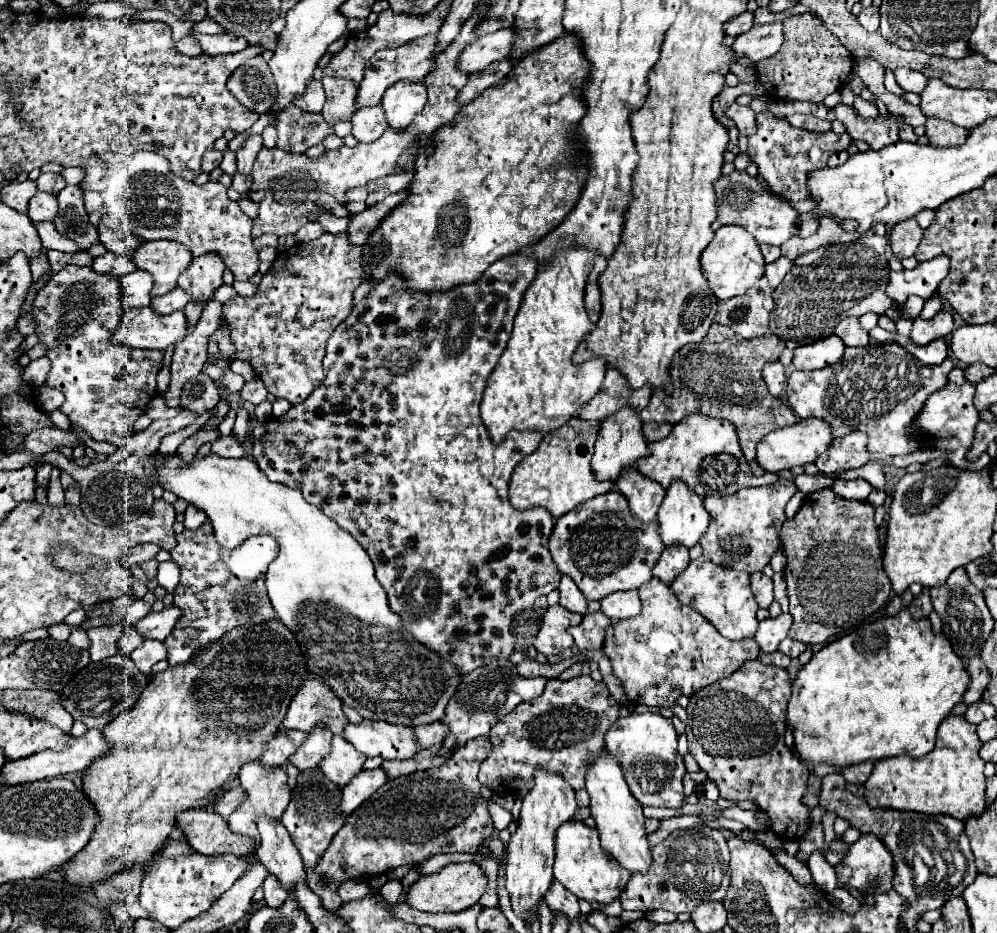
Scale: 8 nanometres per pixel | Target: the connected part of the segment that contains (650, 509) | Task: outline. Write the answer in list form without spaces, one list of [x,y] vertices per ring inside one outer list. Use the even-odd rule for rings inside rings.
[[[628,469],[616,483],[616,489],[626,497],[630,511],[644,523],[656,521],[656,513],[664,501],[666,491],[654,481],[640,477],[638,469]]]

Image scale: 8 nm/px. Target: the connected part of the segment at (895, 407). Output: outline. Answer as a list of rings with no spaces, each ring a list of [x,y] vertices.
[[[870,343],[868,347],[846,347],[844,357],[836,365],[828,365],[828,369],[792,371],[786,381],[786,399],[800,419],[820,417],[824,421],[830,421],[834,437],[844,437],[852,433],[852,429],[868,433],[868,451],[874,453],[876,457],[886,459],[896,455],[908,455],[920,449],[920,439],[908,439],[906,427],[920,413],[928,395],[942,389],[948,383],[948,373],[952,371],[952,367],[954,365],[950,357],[936,367],[922,365],[898,343],[884,343],[884,345]]]

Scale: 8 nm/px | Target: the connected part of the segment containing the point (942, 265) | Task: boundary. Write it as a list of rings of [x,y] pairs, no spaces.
[[[936,257],[930,261],[920,263],[916,269],[904,269],[904,271],[890,271],[890,281],[886,287],[888,297],[892,297],[896,303],[906,303],[910,295],[918,295],[922,299],[928,299],[936,293],[940,281],[948,275],[948,257]]]

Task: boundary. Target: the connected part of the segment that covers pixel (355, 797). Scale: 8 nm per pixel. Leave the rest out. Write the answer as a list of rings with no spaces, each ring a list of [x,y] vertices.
[[[378,767],[372,771],[360,771],[350,785],[346,785],[346,789],[342,789],[342,815],[348,817],[354,809],[358,809],[374,791],[378,791],[384,783],[388,781],[386,773]]]

